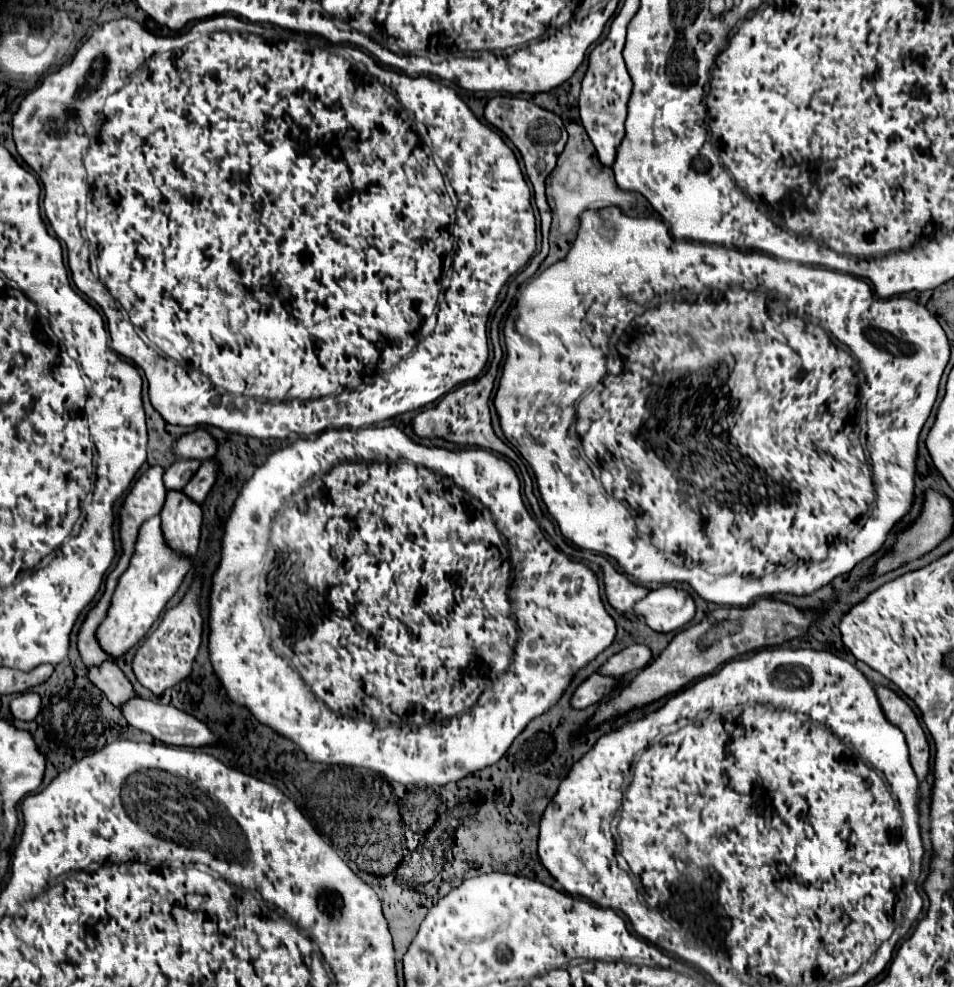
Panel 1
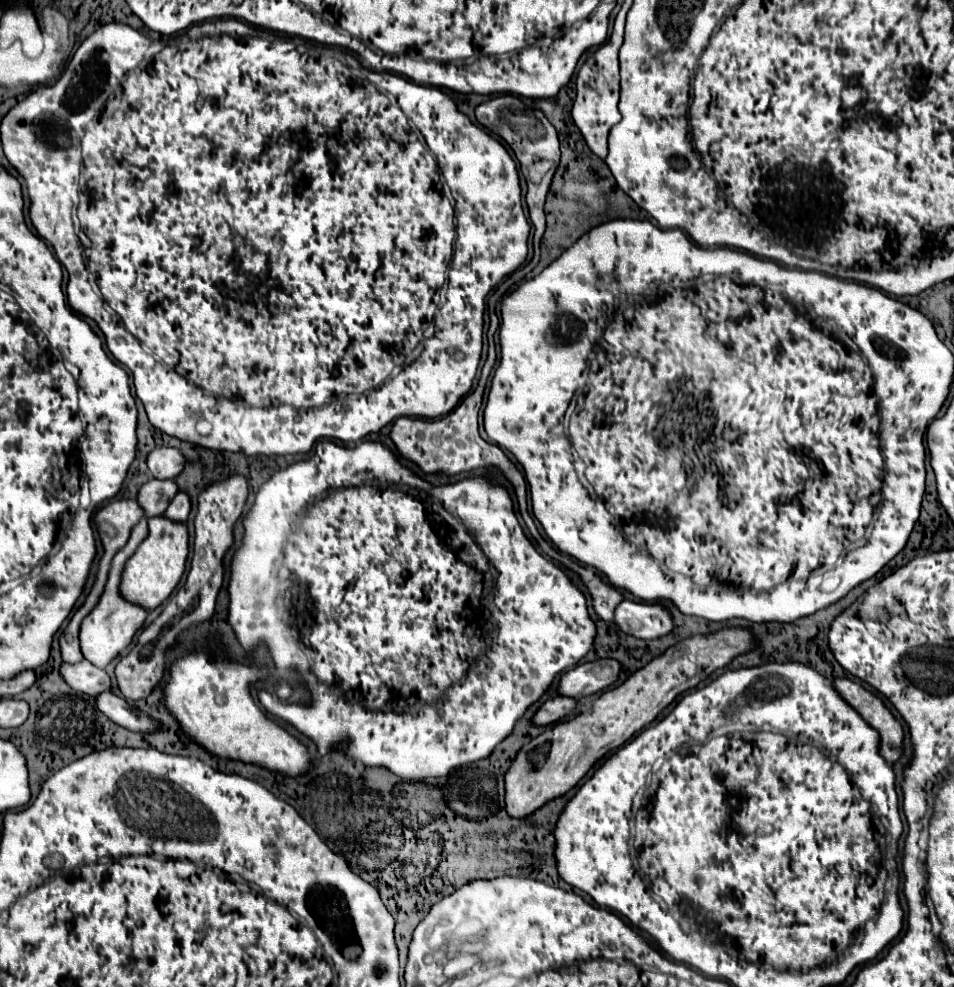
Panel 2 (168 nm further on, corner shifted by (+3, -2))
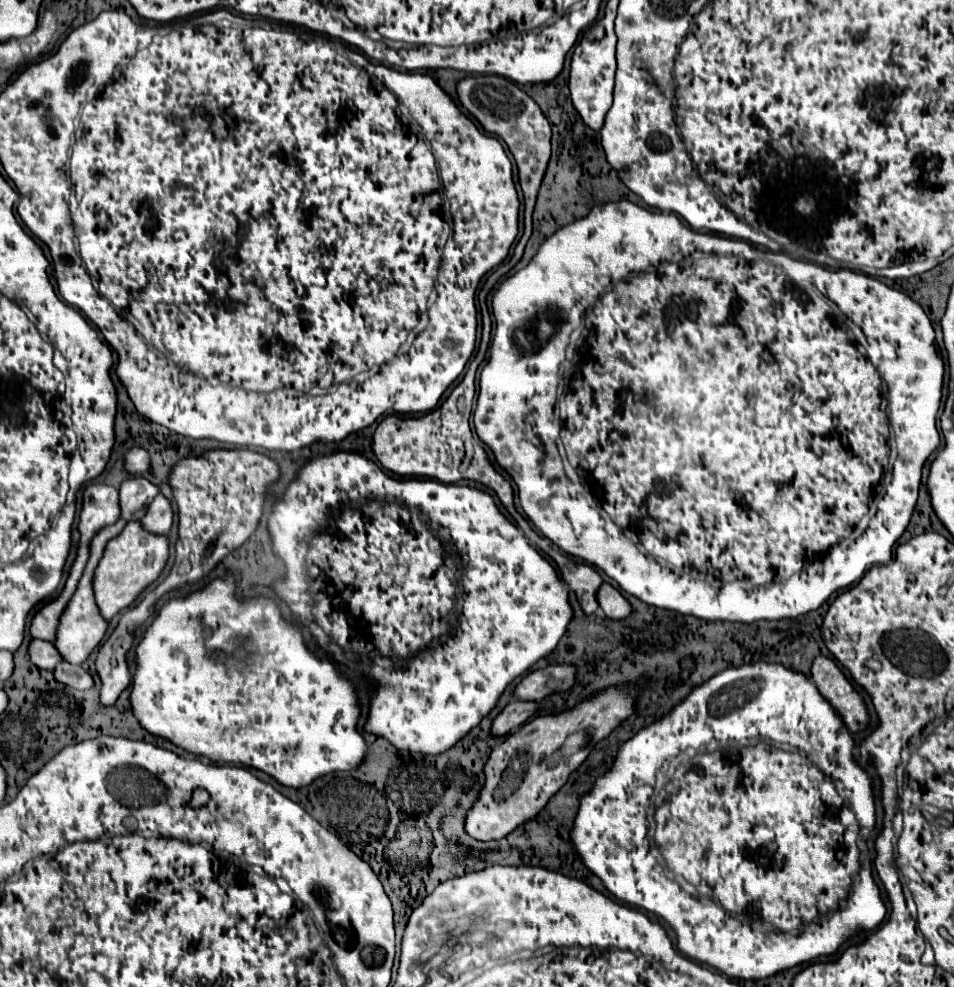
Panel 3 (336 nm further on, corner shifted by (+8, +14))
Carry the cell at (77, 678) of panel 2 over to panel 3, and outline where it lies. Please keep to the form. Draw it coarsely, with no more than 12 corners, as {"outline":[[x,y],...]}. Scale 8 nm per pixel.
{"outline":[[33,640],[29,656],[35,666],[53,670],[65,662],[55,644]]}

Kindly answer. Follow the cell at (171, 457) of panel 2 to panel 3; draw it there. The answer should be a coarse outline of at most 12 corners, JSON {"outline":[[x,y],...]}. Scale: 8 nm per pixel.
{"outline":[[133,446],[125,456],[131,474],[145,474],[151,456],[145,448]]}

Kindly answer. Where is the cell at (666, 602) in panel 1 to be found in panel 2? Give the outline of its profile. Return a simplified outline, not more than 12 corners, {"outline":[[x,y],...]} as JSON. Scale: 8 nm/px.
{"outline":[[622,600],[616,626],[634,638],[660,638],[672,630],[658,604]]}

